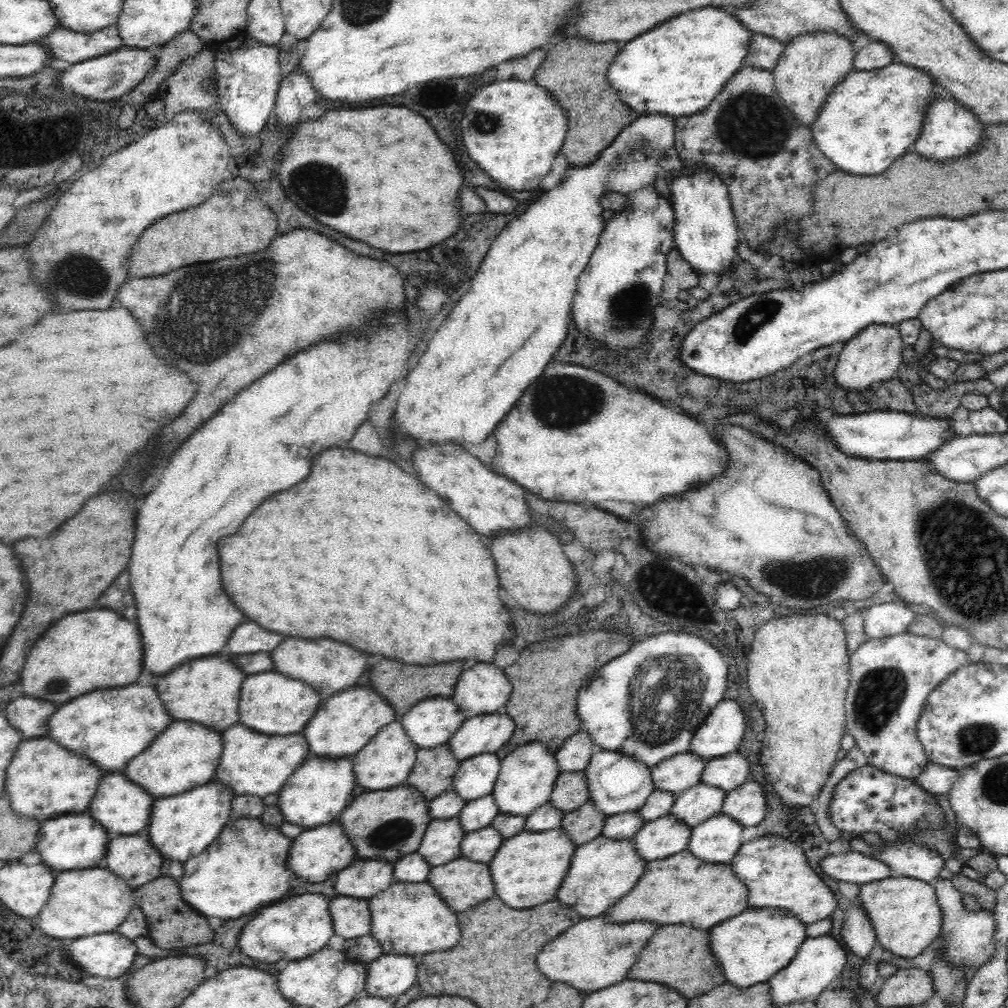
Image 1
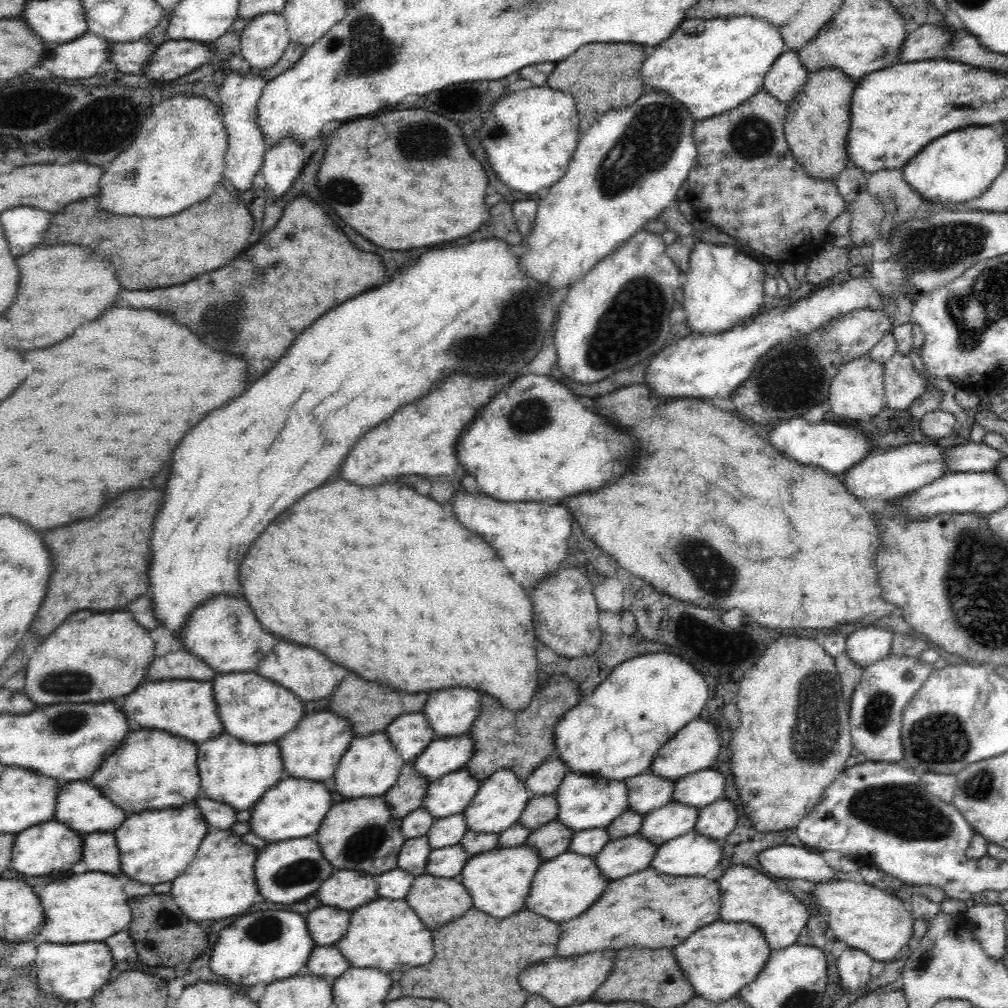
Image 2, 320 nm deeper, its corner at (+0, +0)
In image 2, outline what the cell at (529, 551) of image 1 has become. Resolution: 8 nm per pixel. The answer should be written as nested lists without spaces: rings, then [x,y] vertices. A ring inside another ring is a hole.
[[[568,567],[544,579],[531,591],[534,632],[540,642],[560,657],[573,659],[590,656],[602,641],[604,635],[593,593],[594,579],[589,572]]]

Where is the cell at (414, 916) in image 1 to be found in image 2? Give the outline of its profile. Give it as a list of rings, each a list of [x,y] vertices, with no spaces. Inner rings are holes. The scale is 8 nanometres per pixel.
[[[377,898],[350,912],[346,934],[335,945],[354,968],[374,968],[386,974],[428,964],[434,958],[432,932],[424,927],[408,903]]]

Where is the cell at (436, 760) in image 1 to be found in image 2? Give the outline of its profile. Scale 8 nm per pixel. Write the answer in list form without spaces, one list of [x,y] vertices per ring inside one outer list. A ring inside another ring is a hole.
[[[406,763],[399,778],[382,796],[390,817],[401,819],[418,810],[422,806],[428,784],[429,782],[421,778],[414,769],[414,764]]]

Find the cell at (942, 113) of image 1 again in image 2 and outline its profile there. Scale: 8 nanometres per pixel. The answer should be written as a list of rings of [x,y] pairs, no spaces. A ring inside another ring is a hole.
[[[992,126],[950,132],[913,156],[902,168],[904,180],[930,204],[964,204],[981,197],[1005,169],[1006,139]]]

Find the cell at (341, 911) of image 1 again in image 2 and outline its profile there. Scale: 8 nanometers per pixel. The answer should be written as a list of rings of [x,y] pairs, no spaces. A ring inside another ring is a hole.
[[[321,905],[309,912],[304,921],[314,946],[332,947],[346,934],[350,912]]]

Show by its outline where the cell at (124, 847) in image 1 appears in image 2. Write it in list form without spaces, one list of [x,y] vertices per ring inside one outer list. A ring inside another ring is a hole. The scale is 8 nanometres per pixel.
[[[94,832],[84,836],[80,860],[85,864],[88,872],[118,875],[121,869],[114,834]]]

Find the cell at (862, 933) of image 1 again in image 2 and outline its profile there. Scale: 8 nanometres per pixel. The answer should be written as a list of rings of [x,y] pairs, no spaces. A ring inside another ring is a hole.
[[[846,947],[838,959],[839,986],[841,992],[853,993],[865,989],[871,981],[872,958],[868,954]]]

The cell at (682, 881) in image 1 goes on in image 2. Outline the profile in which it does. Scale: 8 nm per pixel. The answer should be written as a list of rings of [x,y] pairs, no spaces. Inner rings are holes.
[[[646,868],[630,876],[609,882],[602,896],[570,920],[558,923],[556,956],[580,956],[620,948],[670,948],[682,944],[698,928],[718,921],[720,889],[717,882],[702,876],[662,876]]]

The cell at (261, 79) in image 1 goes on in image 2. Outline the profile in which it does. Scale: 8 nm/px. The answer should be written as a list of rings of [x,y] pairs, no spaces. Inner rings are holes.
[[[251,70],[248,74],[231,73],[219,87],[222,105],[219,108],[227,132],[224,177],[230,180],[234,190],[248,192],[256,174],[261,171],[267,146],[262,139],[262,131],[256,125],[256,102],[262,94],[267,80],[260,77],[259,71]]]

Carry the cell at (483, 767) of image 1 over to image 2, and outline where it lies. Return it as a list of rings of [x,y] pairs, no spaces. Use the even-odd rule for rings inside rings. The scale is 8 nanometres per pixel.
[[[465,770],[443,775],[428,784],[421,807],[433,820],[464,813],[478,787],[478,781]]]

